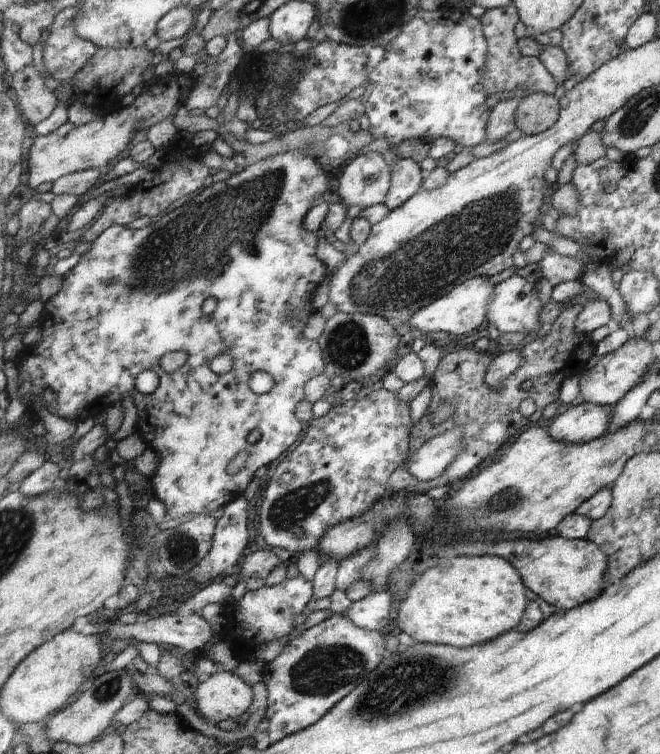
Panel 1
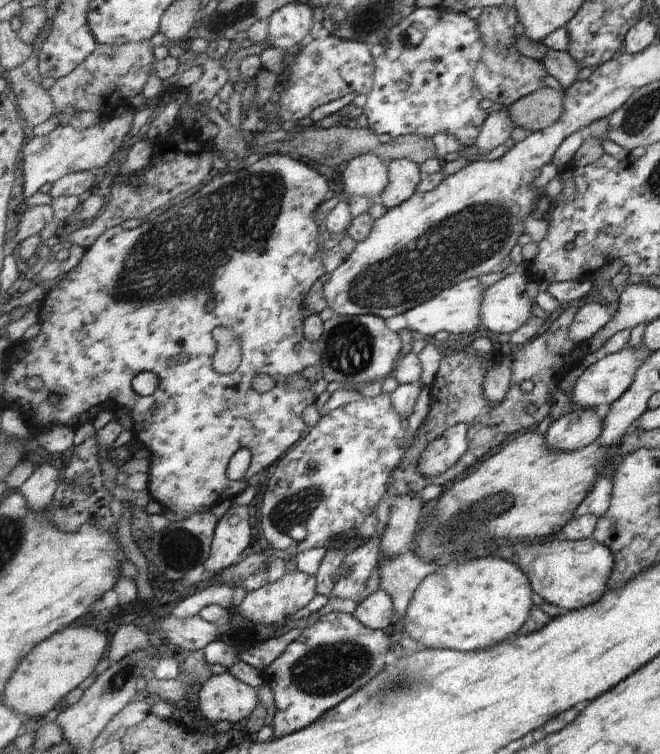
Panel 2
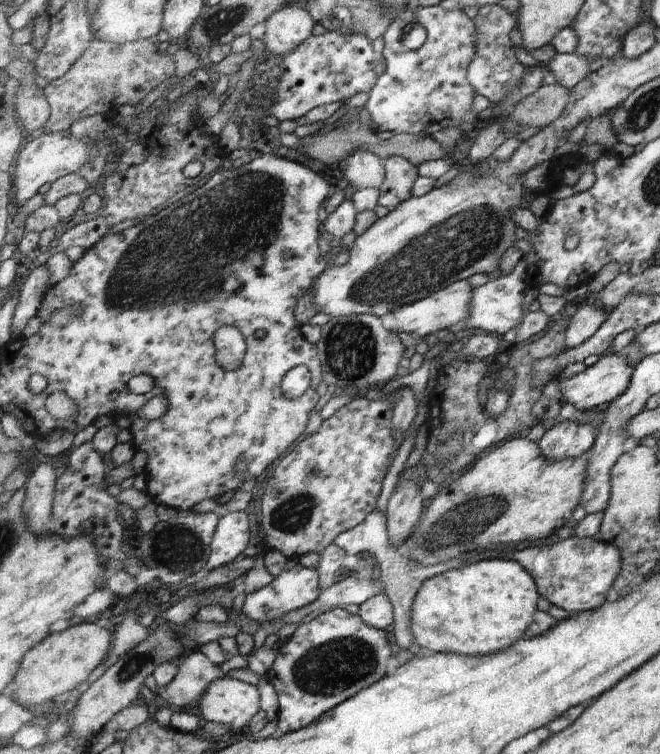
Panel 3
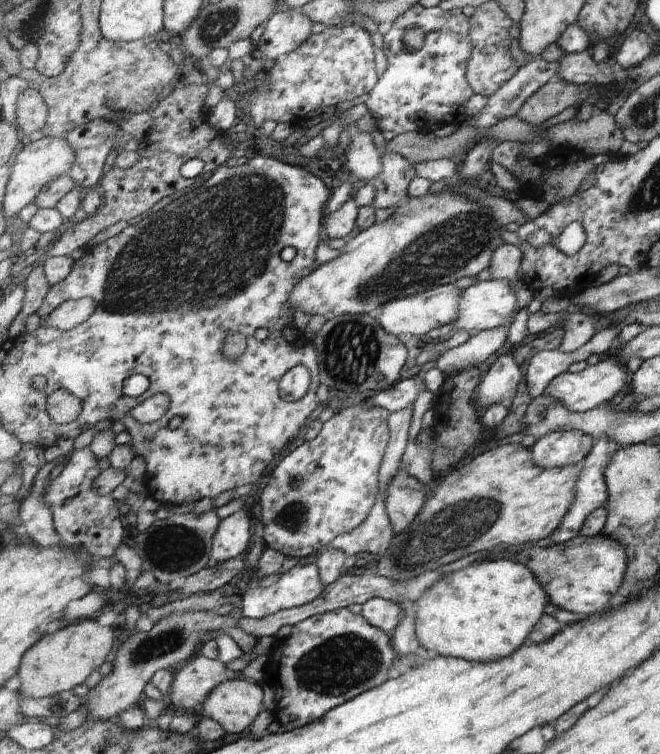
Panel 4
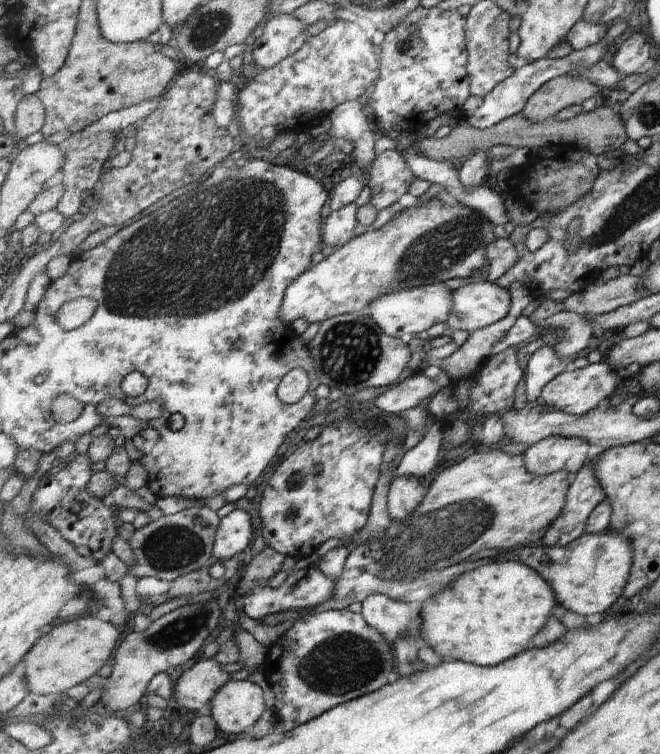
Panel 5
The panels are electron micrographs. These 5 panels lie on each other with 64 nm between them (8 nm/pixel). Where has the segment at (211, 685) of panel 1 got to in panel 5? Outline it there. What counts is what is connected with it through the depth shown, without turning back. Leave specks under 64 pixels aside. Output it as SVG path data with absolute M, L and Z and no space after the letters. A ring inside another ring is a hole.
M231 679L215 693L210 709L221 731L243 734L267 709L263 687L251 679Z

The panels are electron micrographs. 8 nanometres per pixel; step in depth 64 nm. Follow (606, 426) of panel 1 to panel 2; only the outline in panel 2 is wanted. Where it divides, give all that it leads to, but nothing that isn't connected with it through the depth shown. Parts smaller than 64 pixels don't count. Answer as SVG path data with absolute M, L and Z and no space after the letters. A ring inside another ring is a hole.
M575 407L568 415L553 422L545 432L546 442L551 448L560 451L574 451L592 445L603 434L604 419L595 409Z

